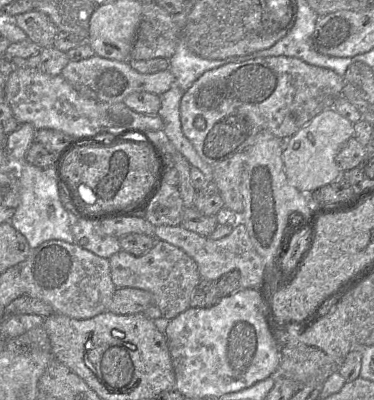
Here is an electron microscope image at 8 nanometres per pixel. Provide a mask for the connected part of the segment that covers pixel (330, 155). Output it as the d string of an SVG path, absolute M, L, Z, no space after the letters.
M333 108L316 115L284 142L282 159L288 182L300 192L313 192L336 181L341 176L336 155L340 147L353 136L354 123Z

